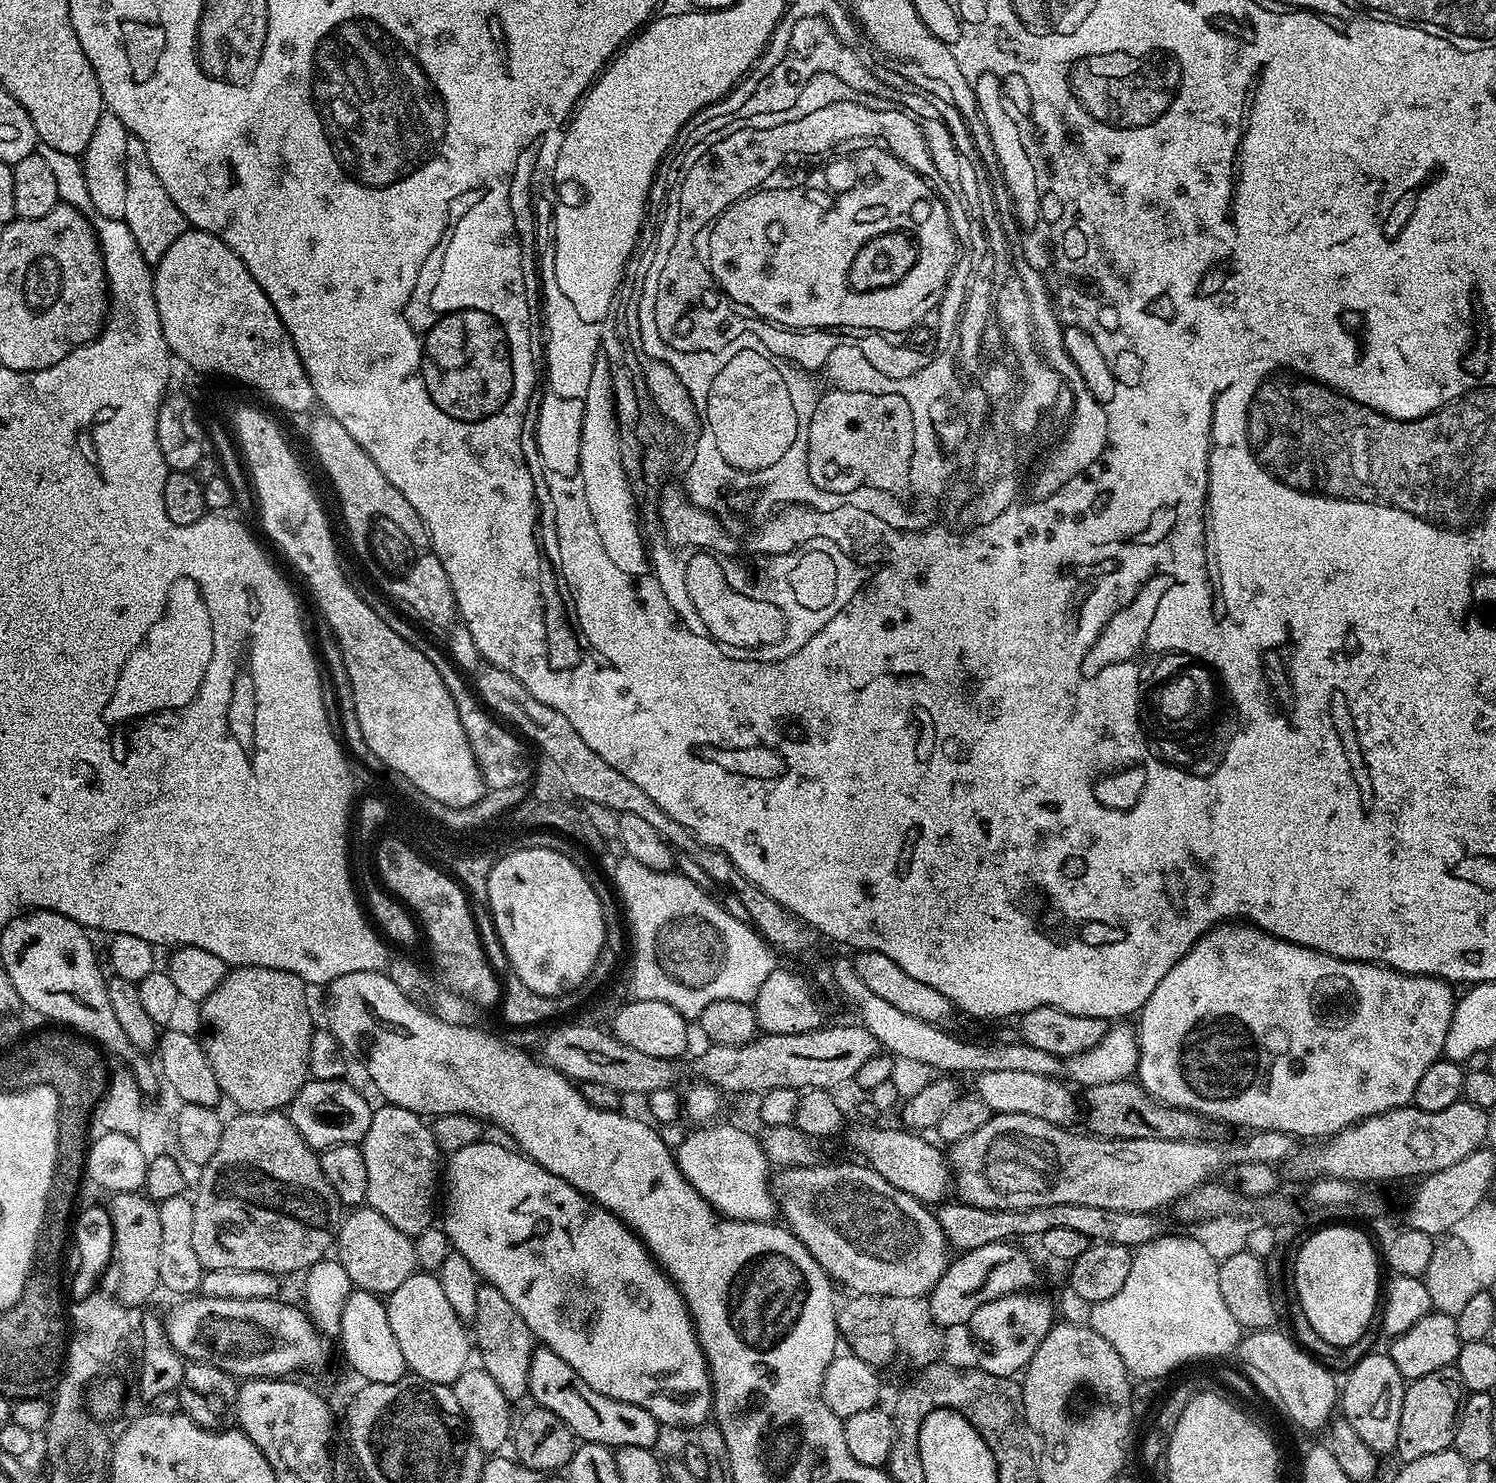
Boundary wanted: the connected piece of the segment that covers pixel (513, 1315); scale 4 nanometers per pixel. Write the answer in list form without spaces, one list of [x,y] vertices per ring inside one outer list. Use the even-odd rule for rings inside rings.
[[[481,1283],[477,1290],[477,1314],[474,1319],[474,1348],[480,1351],[479,1367],[484,1369],[494,1382],[498,1382],[498,1390],[506,1394],[510,1402],[525,1399],[528,1396],[528,1378],[530,1376],[530,1358],[534,1351],[534,1337],[530,1326],[510,1306],[507,1298],[502,1298],[492,1284]]]

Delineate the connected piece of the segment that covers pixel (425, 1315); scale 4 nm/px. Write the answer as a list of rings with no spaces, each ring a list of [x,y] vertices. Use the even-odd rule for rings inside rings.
[[[417,1270],[412,1276],[398,1286],[398,1290],[389,1292],[386,1297],[388,1305],[388,1317],[390,1318],[390,1330],[394,1330],[394,1339],[402,1350],[402,1358],[408,1363],[408,1372],[413,1377],[451,1386],[459,1376],[469,1367],[468,1348],[470,1352],[470,1332],[466,1329],[465,1321],[460,1320],[445,1297],[445,1292],[439,1286],[439,1278],[436,1274]]]

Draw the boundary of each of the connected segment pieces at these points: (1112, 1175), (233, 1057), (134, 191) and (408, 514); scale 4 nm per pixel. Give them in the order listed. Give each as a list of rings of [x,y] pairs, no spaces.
[[[993,1114],[986,1122],[986,1126],[981,1126],[979,1130],[974,1130],[974,1134],[966,1134],[958,1143],[951,1145],[947,1149],[946,1159],[950,1165],[951,1175],[954,1177],[954,1192],[957,1192],[959,1199],[965,1204],[973,1204],[979,1208],[989,1208],[990,1210],[1026,1210],[1027,1208],[1037,1208],[1038,1206],[1058,1206],[1058,1202],[1070,1202],[1078,1206],[1102,1206],[1102,1210],[1126,1210],[1127,1212],[1151,1212],[1155,1213],[1156,1208],[1171,1206],[1180,1197],[1185,1196],[1190,1190],[1194,1190],[1200,1184],[1207,1184],[1215,1181],[1219,1174],[1227,1173],[1228,1169],[1235,1164],[1242,1162],[1266,1163],[1273,1166],[1280,1166],[1280,1163],[1287,1161],[1289,1157],[1297,1151],[1297,1141],[1286,1132],[1261,1132],[1253,1131],[1249,1140],[1232,1140],[1229,1144],[1211,1144],[1208,1138],[1203,1140],[1160,1140],[1157,1136],[1147,1136],[1146,1138],[1126,1138],[1125,1140],[1107,1140],[1105,1136],[1094,1136],[1080,1132],[1068,1132],[1067,1127],[1059,1124],[1051,1124],[1042,1118],[1034,1118],[1030,1114]]]
[[[262,966],[232,968],[226,978],[199,1005],[200,1020],[204,1023],[202,1043],[204,1053],[218,1078],[218,1086],[225,1097],[237,1104],[240,1112],[279,1112],[291,1105],[293,1098],[309,1079],[308,1055],[314,1031],[312,1012],[308,1009],[308,992],[304,979],[286,970]]]
[[[129,135],[126,142],[126,226],[130,226],[130,234],[138,242],[138,250],[142,250],[142,258],[155,265],[170,250],[174,238],[186,231],[186,221],[182,210],[174,206],[174,198],[166,194],[166,186],[162,186],[158,174],[154,174],[154,166],[150,166],[150,158],[146,158],[146,146],[137,136]]]
[[[319,414],[312,420],[312,429],[309,430],[308,436],[312,439],[312,448],[316,451],[316,460],[324,467],[324,472],[328,475],[328,480],[332,483],[332,488],[336,491],[336,500],[340,503],[340,512],[344,515],[344,524],[348,527],[348,536],[352,539],[352,544],[359,546],[364,540],[364,532],[368,525],[368,519],[371,517],[389,517],[400,524],[405,532],[413,539],[419,539],[421,543],[428,542],[428,531],[418,518],[418,510],[402,498],[402,490],[398,490],[378,470],[378,465],[374,463],[374,458],[350,438],[350,433],[342,422],[338,422],[333,416]]]

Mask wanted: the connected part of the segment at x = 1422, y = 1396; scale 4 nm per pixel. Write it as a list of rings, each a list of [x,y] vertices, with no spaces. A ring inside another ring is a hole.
[[[1445,1370],[1426,1374],[1411,1381],[1404,1390],[1402,1422],[1398,1422],[1395,1455],[1401,1456],[1404,1464],[1409,1464],[1418,1458],[1426,1458],[1426,1454],[1449,1451],[1454,1442],[1461,1403],[1462,1385],[1455,1371]]]

